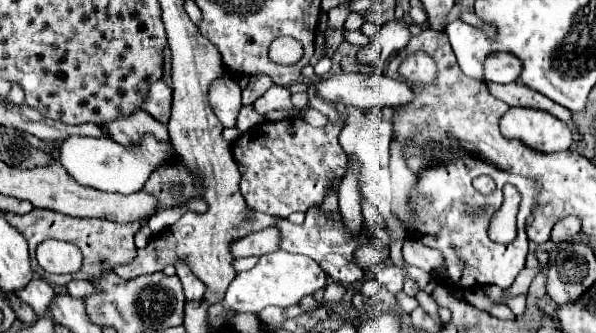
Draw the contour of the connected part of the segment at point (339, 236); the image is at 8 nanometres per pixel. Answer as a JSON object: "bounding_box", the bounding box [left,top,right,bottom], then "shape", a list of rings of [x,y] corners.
{"bounding_box":[275,207,363,283],"shape":[[[313,207],[307,211],[305,223],[303,225],[294,225],[288,219],[277,218],[275,225],[281,233],[279,237],[279,249],[281,251],[289,251],[289,253],[301,253],[311,257],[313,261],[319,263],[319,267],[333,279],[339,283],[355,283],[363,279],[363,269],[357,267],[353,261],[353,253],[355,247],[361,243],[361,237],[351,237],[343,225],[343,221],[331,221],[327,219],[319,207]]]}

